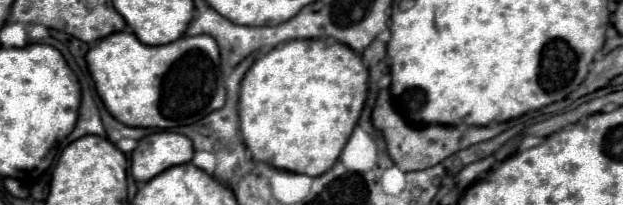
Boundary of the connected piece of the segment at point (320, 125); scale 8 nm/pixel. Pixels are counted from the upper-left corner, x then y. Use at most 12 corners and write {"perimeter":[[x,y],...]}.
{"perimeter":[[324,39],[256,59],[240,87],[252,159],[326,173],[368,69]]}

